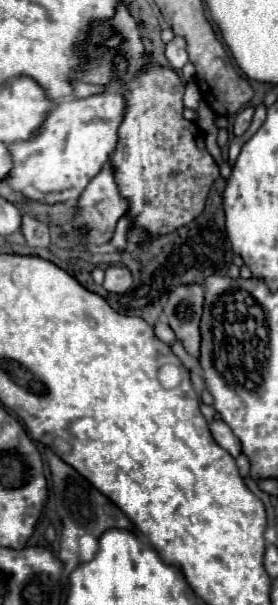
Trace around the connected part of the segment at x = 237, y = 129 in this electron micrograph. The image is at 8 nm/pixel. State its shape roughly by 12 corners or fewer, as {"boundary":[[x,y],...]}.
{"boundary":[[254,110],[238,112],[232,134],[242,136],[250,126]]}

